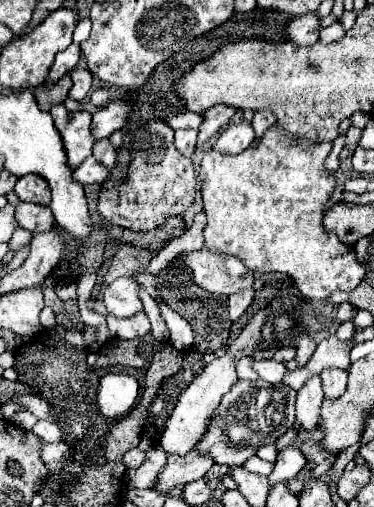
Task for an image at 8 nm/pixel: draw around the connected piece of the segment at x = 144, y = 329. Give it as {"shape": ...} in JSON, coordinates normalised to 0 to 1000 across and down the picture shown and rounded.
{"shape":[[[286,619],[286,639],[297,651],[297,663],[307,667],[329,667],[329,671],[350,671],[350,667],[382,667],[404,655],[404,639],[393,619],[372,619],[372,623],[350,623],[350,627],[307,627],[297,619]]]}

